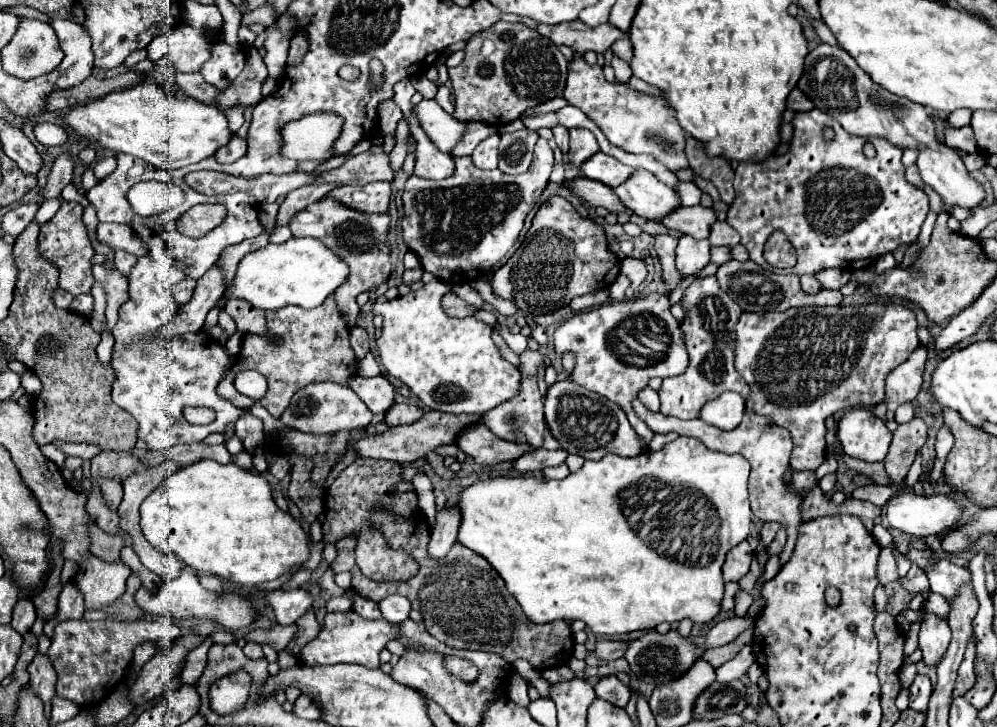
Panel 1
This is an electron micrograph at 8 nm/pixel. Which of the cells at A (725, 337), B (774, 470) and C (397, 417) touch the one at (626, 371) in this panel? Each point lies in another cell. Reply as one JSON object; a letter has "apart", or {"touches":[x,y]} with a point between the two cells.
{"A":{"touches":[687,354]},"B":{"touches":[640,417]},"C":"apart"}

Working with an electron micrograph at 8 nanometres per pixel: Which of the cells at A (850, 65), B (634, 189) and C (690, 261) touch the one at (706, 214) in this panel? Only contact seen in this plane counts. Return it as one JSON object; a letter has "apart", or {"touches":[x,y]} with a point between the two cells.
{"A":"apart","B":{"touches":[670,213]},"C":{"touches":[694,238]}}

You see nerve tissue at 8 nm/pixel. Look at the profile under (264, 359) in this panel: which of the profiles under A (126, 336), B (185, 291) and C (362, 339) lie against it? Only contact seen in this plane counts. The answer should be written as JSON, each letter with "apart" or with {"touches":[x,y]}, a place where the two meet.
{"A":{"touches":[219,384]},"B":"apart","C":{"touches":[350,345]}}

